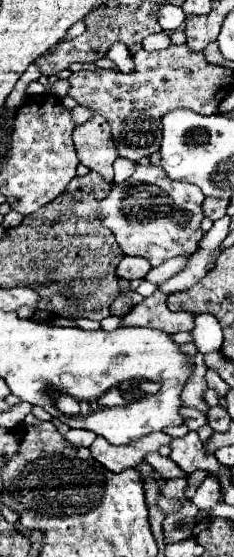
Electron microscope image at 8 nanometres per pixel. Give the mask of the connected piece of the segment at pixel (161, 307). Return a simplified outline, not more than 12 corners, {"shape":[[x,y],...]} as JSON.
{"shape":[[161,290],[145,298],[123,326],[167,334],[193,330],[193,312],[171,312]]}

